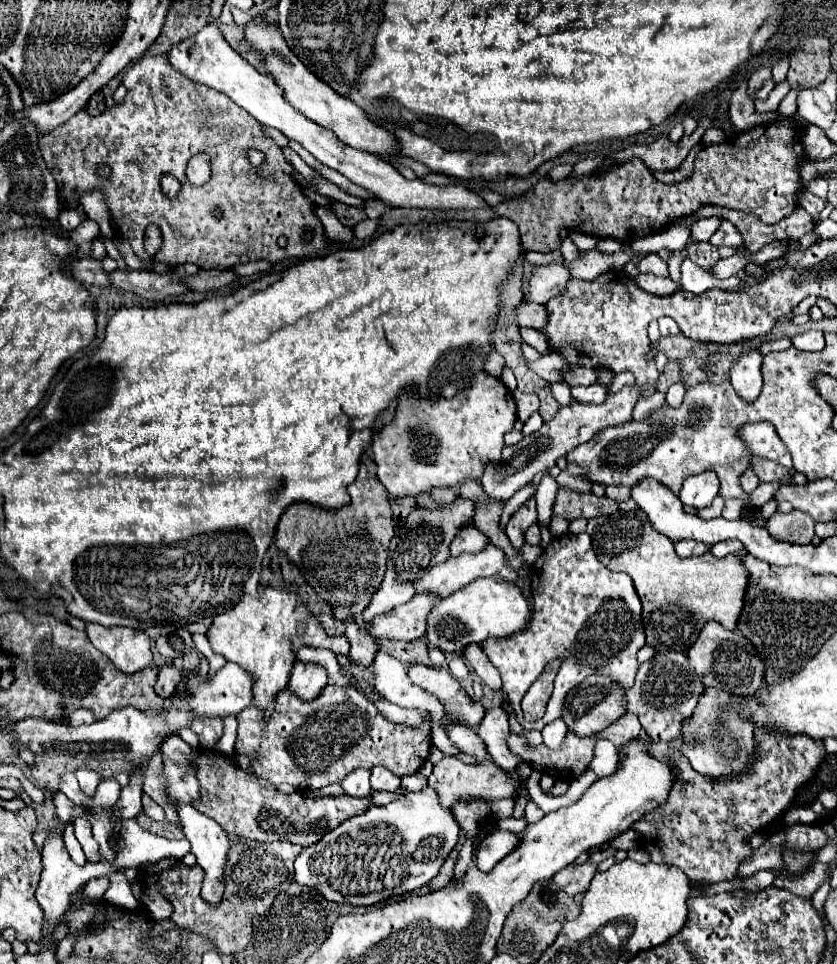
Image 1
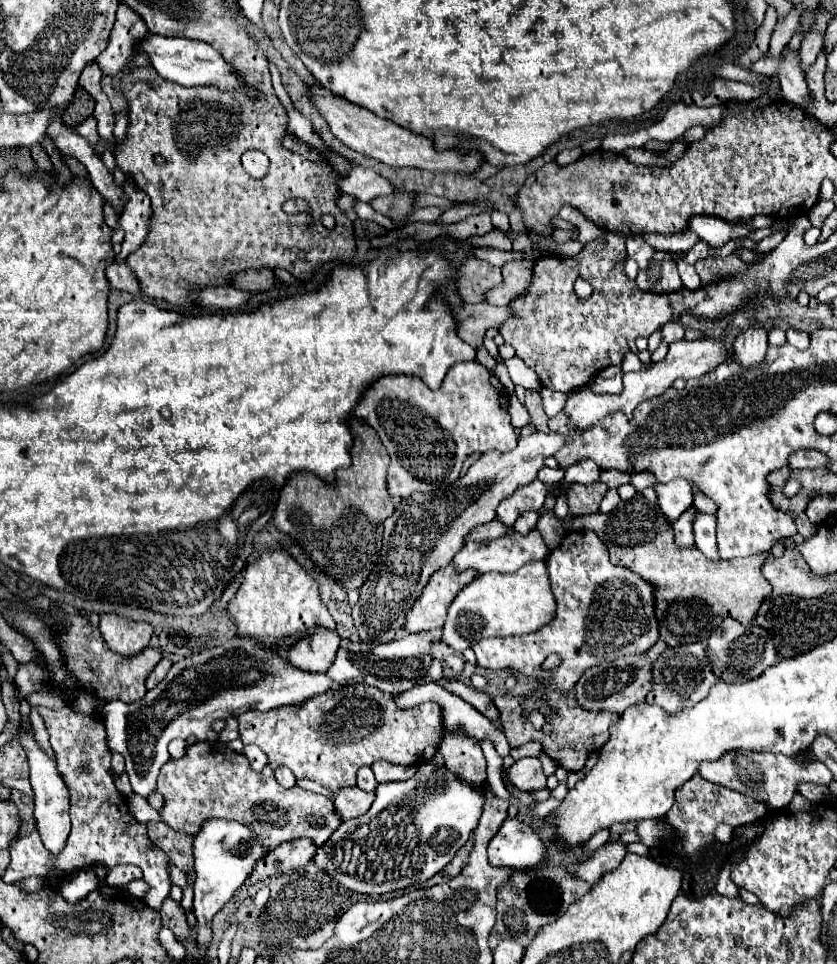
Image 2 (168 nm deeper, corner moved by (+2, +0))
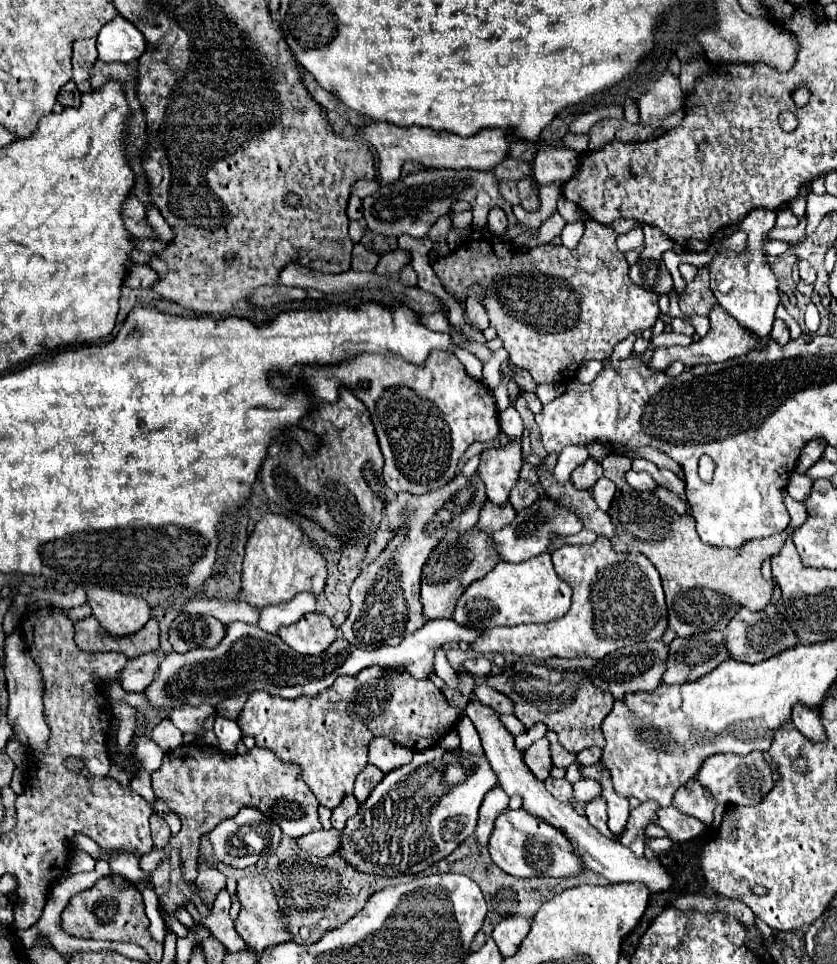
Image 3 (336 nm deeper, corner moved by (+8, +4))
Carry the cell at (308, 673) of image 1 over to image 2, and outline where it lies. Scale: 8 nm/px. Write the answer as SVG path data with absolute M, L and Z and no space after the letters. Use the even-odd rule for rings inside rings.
M316 628L288 650L288 660L304 672L326 672L340 648L340 636L326 628Z

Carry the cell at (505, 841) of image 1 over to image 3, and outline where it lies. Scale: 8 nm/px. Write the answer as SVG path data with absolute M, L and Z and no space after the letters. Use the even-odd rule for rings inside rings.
M506 808L496 818L496 826L488 840L488 848L496 866L500 866L506 874L520 876L520 878L534 878L534 876L566 878L566 876L578 876L580 872L584 872L584 862L576 854L566 834L554 828L552 824L532 816L524 808L520 810Z

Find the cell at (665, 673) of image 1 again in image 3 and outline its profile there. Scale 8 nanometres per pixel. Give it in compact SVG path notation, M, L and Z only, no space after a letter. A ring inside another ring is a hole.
M700 632L686 638L676 638L668 648L668 670L662 684L684 684L688 680L698 680L730 658L722 632Z

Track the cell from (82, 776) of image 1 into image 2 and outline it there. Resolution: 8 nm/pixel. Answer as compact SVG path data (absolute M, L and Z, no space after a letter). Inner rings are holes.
M38 706L38 714L46 724L52 750L56 752L58 770L70 790L72 832L68 836L64 852L56 858L48 854L38 832L14 840L14 844L10 846L12 860L2 880L16 882L28 876L46 878L52 872L54 878L62 878L66 872L90 868L94 864L102 864L106 868L119 864L134 864L144 872L144 882L148 884L148 890L142 898L144 904L160 912L162 902L166 900L172 886L168 876L168 856L148 840L146 826L134 820L134 816L128 812L126 800L114 788L114 778L110 774L112 754L104 742L104 728L100 714L86 714L86 716L76 714L68 706L62 710Z

